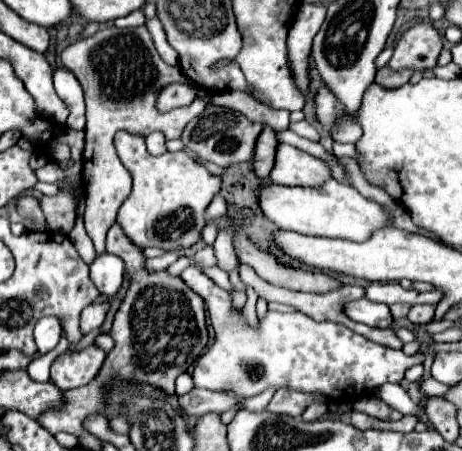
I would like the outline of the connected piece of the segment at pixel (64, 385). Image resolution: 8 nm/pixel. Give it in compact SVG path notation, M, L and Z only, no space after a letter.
M87 346L83 350L67 350L51 364L51 382L59 390L69 390L87 384L97 376L105 352L99 346Z

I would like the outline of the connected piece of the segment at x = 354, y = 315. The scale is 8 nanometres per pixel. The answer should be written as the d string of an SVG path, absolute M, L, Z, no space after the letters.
M367 298L347 302L343 312L345 312L347 318L351 318L355 322L375 326L375 328L389 328L391 322L393 322L391 312L389 312L389 308L385 304L377 304L377 302L371 302Z

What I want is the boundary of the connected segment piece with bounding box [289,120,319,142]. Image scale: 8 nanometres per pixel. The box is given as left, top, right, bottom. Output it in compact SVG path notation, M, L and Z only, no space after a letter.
M301 120L301 122L293 122L291 126L289 126L295 134L299 134L299 136L305 136L305 138L309 138L309 140L313 140L313 142L317 142L319 140L319 132L307 122L307 120Z

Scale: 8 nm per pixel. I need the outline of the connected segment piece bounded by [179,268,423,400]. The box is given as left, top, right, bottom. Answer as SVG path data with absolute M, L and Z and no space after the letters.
M187 268L179 278L183 278L183 282L205 300L217 332L215 344L209 346L195 364L195 388L233 392L237 396L251 398L267 386L287 386L299 392L321 392L331 400L343 400L369 394L387 382L399 384L405 370L423 360L421 354L407 356L403 350L375 344L339 322L315 322L301 312L267 312L265 320L259 322L259 328L255 330L231 308L229 292L219 288L203 272Z

